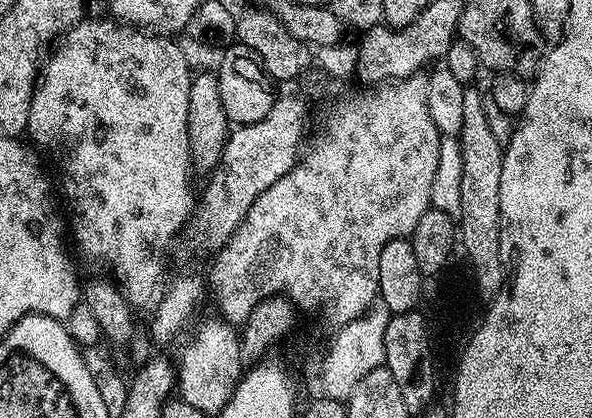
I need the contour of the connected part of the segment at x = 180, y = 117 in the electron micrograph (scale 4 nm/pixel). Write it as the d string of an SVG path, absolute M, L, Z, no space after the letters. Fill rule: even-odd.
M83 19L78 22L77 25L73 25L66 34L57 42L56 48L47 56L41 70L40 76L36 82L36 88L34 91L34 98L30 100L30 114L28 115L28 123L26 124L26 133L28 137L31 137L48 156L54 160L54 165L58 168L58 173L62 176L62 193L66 196L66 201L70 204L70 213L74 216L74 237L78 240L78 249L87 257L90 261L106 261L110 260L110 265L114 268L113 280L116 282L122 294L126 296L126 302L131 307L138 307L138 305L158 305L154 309L154 318L150 321L150 333L158 341L170 341L190 320L194 317L194 312L198 309L198 304L202 301L202 296L205 298L208 293L207 286L198 277L174 277L171 281L166 281L166 252L170 249L170 244L173 243L174 237L176 238L185 229L190 217L193 216L196 208L196 191L194 195L194 189L190 186L190 173L192 174L192 162L190 160L190 136L188 135L188 91L190 90L190 79L192 76L192 68L186 62L186 53L180 46L174 42L175 38L170 35L159 35L154 31L147 31L142 27L135 27L133 25L125 24L117 19L109 19L110 21L89 21L89 19Z

